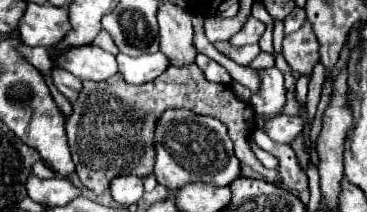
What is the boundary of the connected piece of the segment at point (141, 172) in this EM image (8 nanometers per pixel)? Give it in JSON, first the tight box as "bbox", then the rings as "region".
{"bbox":[66,65,278,195],"region":[[[172,65],[152,83],[142,85],[126,83],[120,73],[110,77],[110,81],[82,81],[82,93],[78,101],[72,103],[72,109],[74,113],[66,119],[68,145],[82,185],[94,195],[106,193],[110,181],[118,175],[146,177],[154,171],[154,133],[158,117],[166,109],[188,109],[198,115],[214,115],[228,127],[236,157],[268,181],[278,181],[278,175],[266,169],[250,149],[248,139],[254,131],[252,105],[238,99],[232,85],[214,85],[206,81],[198,65]]]}

